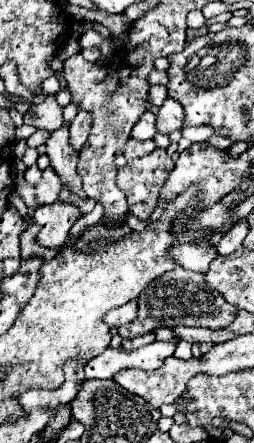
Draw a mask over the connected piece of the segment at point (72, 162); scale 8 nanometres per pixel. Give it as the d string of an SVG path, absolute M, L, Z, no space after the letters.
M63 125L61 129L53 131L51 137L47 139L45 147L47 147L47 155L51 159L51 167L61 177L63 185L71 193L85 197L85 193L81 193L81 177L77 177L79 153L69 145L69 125Z

